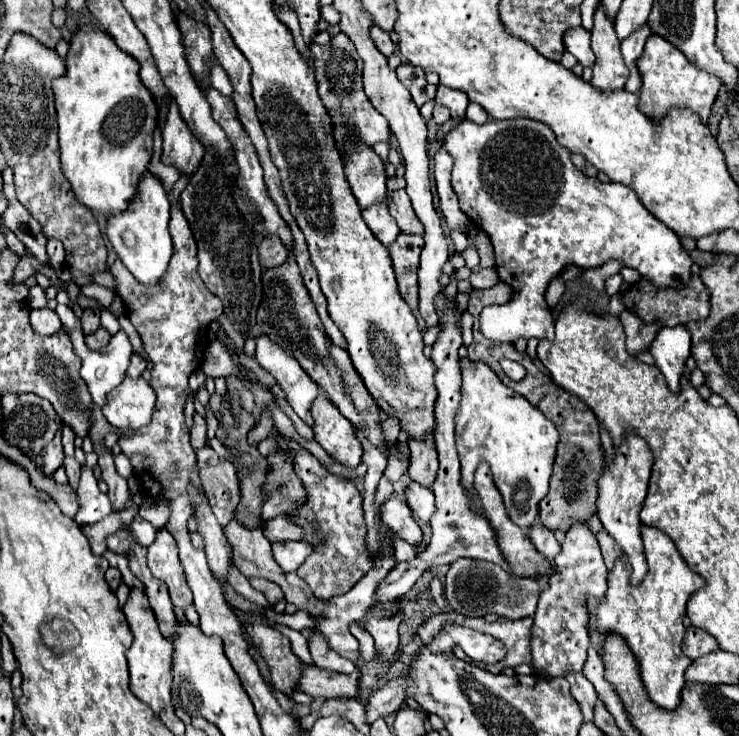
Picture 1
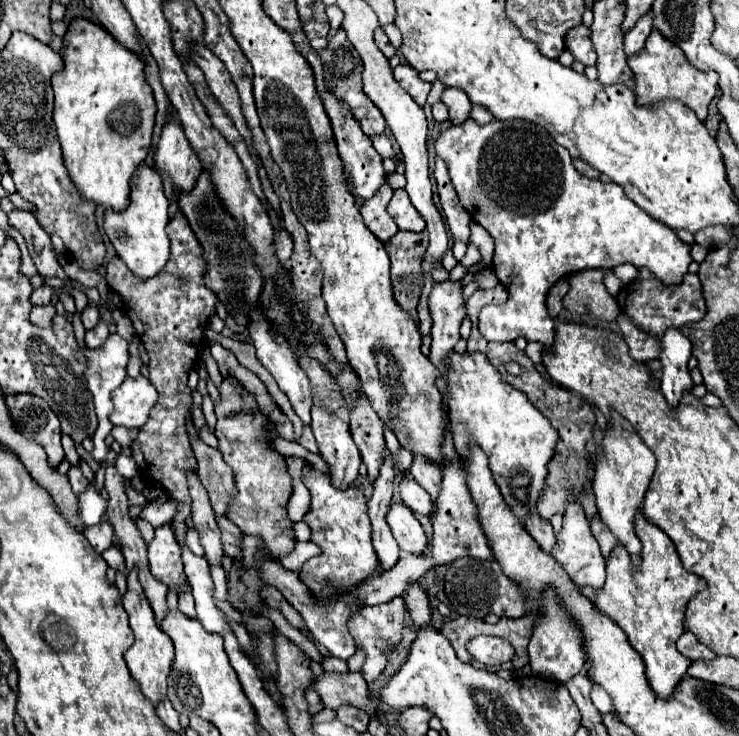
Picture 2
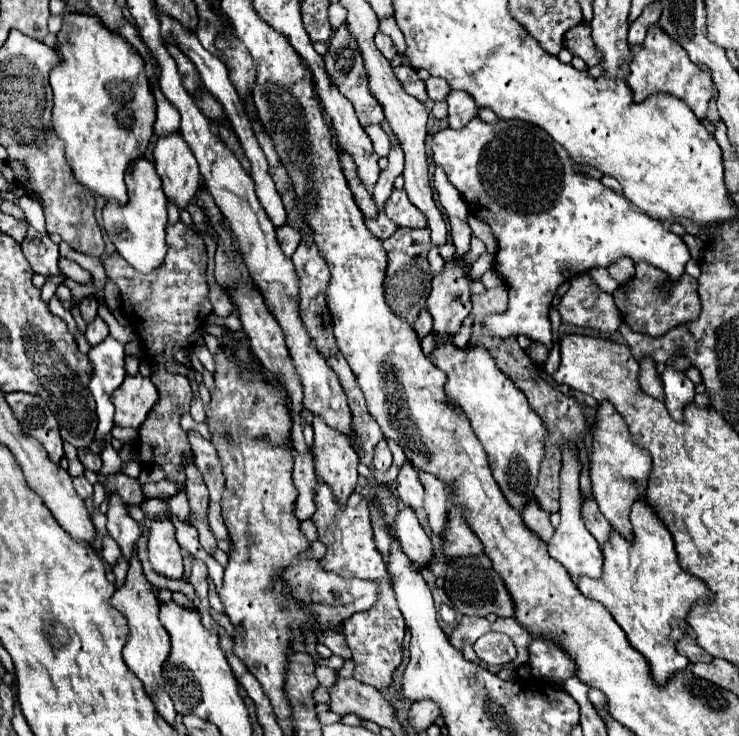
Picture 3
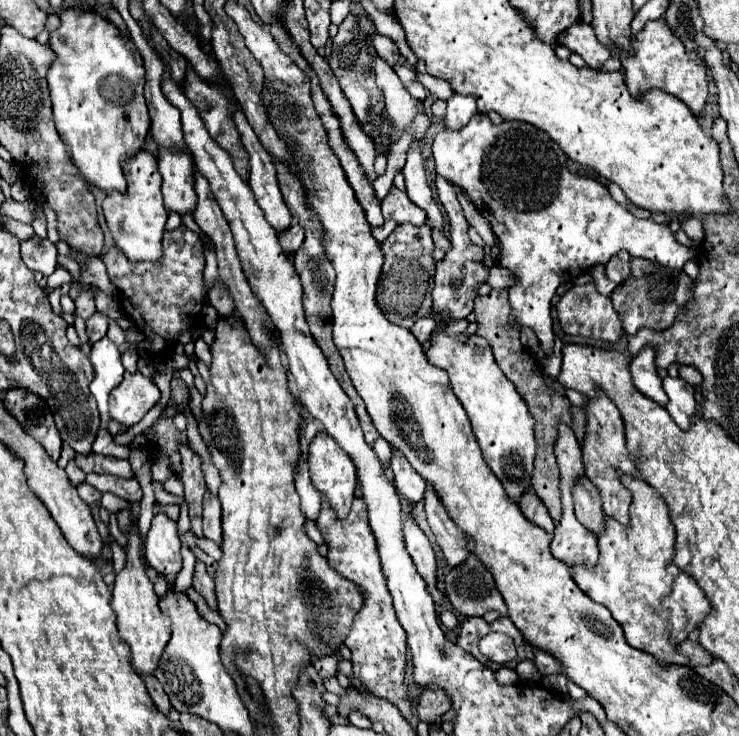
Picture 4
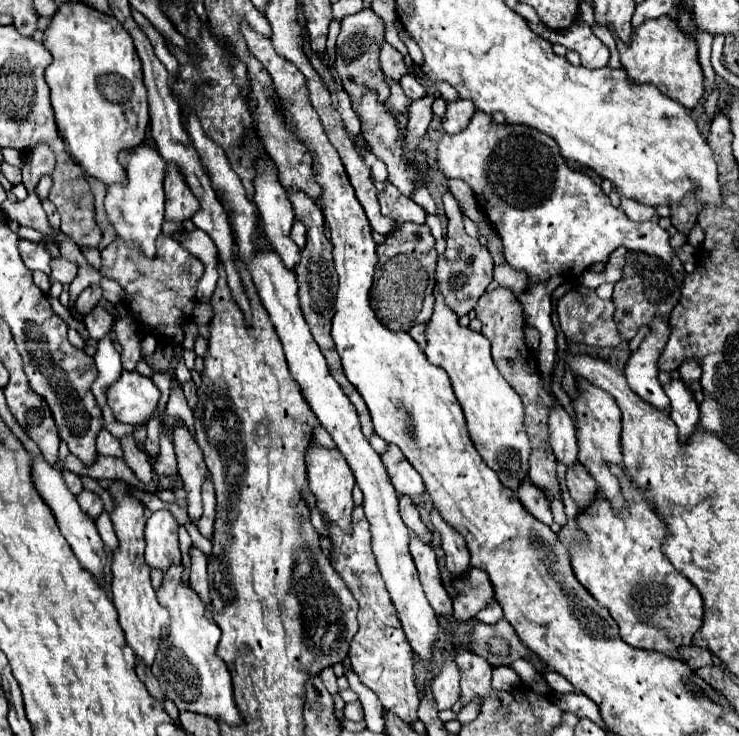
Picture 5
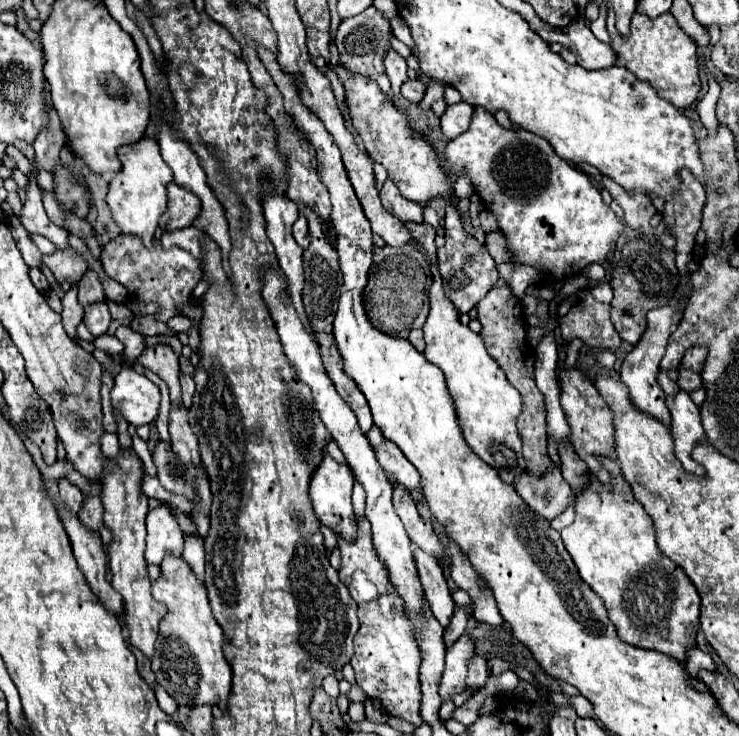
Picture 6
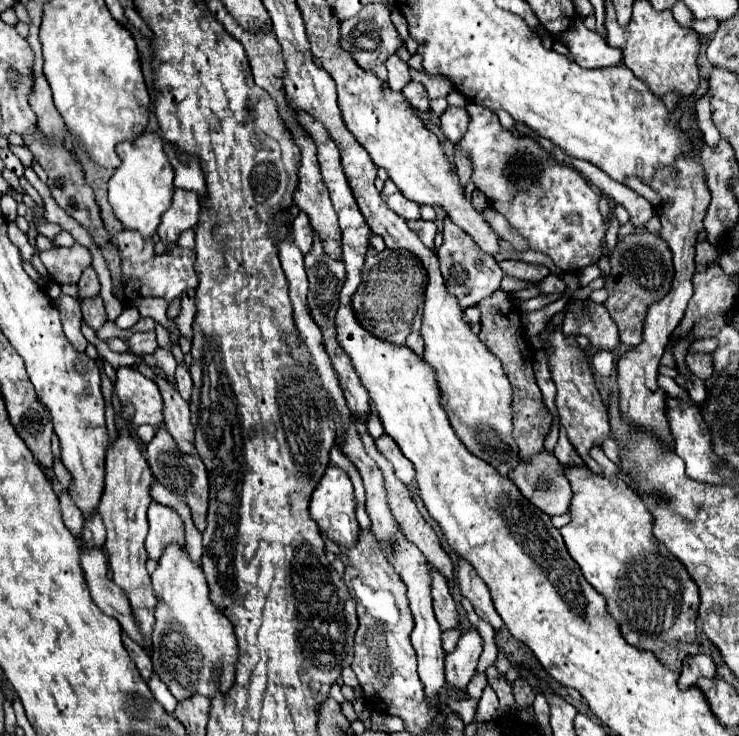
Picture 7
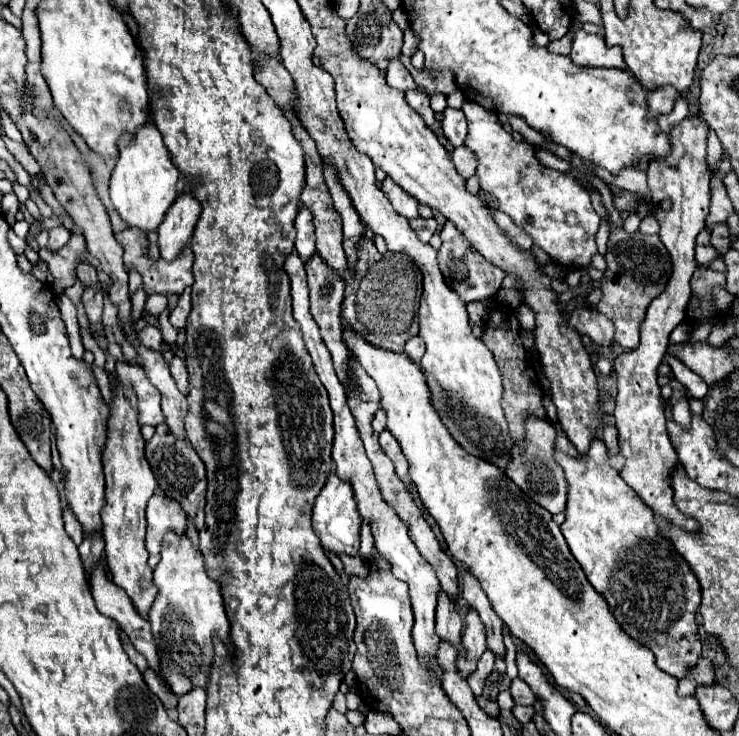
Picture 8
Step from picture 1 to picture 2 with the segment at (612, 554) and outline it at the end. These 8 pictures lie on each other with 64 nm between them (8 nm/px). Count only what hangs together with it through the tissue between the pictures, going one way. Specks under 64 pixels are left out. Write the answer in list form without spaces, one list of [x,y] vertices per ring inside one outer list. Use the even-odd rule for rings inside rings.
[[[594,516],[592,520],[590,520],[590,530],[592,530],[592,534],[594,534],[594,538],[598,540],[598,544],[600,544],[600,548],[602,548],[602,554],[604,554],[604,558],[608,558],[608,554],[610,554],[610,550],[616,546],[616,536],[608,530],[608,526],[598,518],[598,516]]]

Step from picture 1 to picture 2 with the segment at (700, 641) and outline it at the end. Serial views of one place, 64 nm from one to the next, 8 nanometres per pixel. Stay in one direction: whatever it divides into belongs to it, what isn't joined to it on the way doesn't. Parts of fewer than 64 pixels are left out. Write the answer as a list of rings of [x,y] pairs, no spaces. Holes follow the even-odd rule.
[[[684,632],[680,636],[680,640],[676,642],[676,648],[678,648],[680,654],[690,658],[692,662],[696,662],[696,660],[712,660],[712,656],[716,656],[710,648],[700,644],[692,632]]]

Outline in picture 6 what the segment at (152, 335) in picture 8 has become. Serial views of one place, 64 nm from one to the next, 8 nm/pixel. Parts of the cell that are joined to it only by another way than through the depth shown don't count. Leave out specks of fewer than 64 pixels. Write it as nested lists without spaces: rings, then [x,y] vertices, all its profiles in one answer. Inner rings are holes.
[[[128,326],[118,328],[118,330],[116,330],[116,338],[126,346],[126,348],[124,348],[124,356],[128,356],[128,358],[138,358],[138,356],[144,352],[144,348],[146,348],[144,336],[138,334],[138,332],[134,332],[134,330],[128,328]]]

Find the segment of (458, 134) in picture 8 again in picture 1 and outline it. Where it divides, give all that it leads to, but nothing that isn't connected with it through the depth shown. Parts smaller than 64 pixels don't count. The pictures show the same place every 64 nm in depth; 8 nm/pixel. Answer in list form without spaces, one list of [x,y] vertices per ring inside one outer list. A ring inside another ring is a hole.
[[[438,86],[436,92],[436,104],[442,104],[450,110],[452,120],[462,120],[466,116],[466,108],[468,108],[468,96],[462,90],[454,90],[454,88],[446,88],[446,86]]]

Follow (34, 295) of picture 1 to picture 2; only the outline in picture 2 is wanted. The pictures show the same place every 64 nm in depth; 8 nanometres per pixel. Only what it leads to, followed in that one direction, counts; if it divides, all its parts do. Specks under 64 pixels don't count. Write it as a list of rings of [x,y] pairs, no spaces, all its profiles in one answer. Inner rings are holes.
[[[40,286],[40,288],[34,290],[34,294],[32,294],[32,304],[36,304],[36,306],[46,306],[46,304],[50,304],[52,296],[54,296],[54,288],[50,288],[50,286]]]

